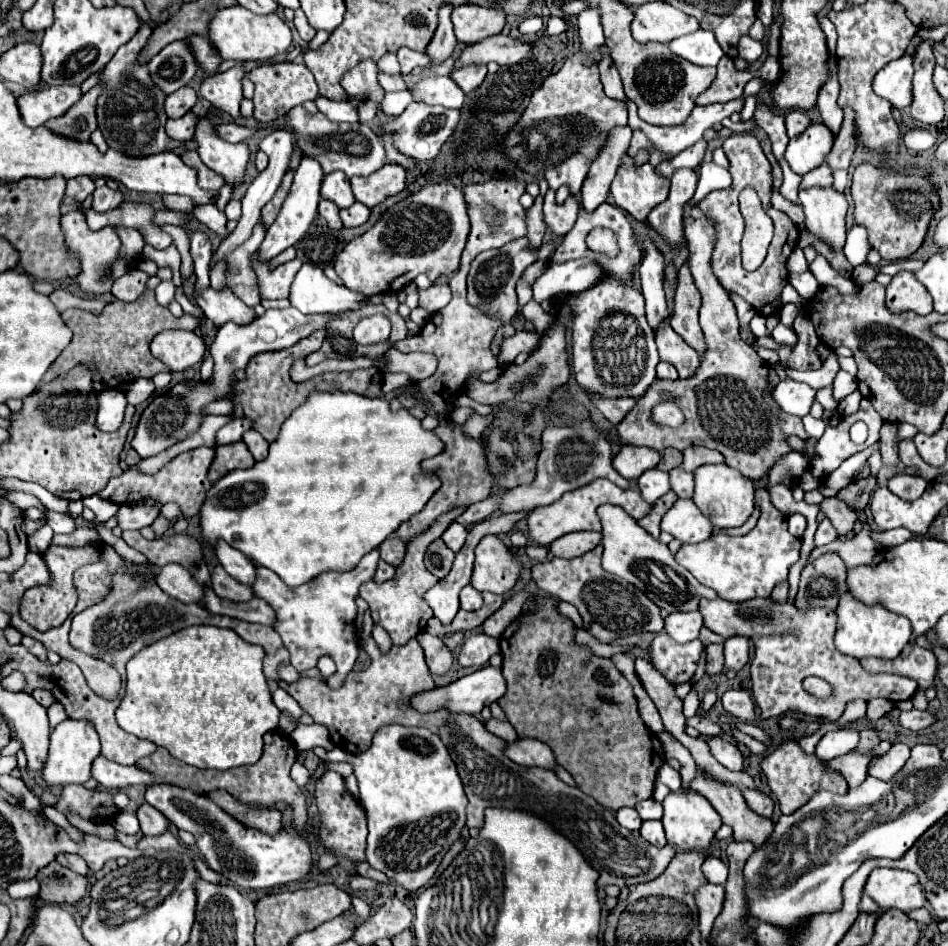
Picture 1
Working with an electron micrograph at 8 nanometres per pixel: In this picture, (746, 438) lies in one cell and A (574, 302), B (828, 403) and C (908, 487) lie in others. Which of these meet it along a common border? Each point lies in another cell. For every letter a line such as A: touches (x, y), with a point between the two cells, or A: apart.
A: touches (646, 388)
B: apart
C: apart

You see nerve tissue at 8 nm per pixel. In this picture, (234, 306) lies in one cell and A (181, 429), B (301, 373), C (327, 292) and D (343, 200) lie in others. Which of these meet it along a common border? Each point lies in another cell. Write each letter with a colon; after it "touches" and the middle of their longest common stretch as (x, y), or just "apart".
A: touches (237, 323)
B: apart
C: apart
D: apart

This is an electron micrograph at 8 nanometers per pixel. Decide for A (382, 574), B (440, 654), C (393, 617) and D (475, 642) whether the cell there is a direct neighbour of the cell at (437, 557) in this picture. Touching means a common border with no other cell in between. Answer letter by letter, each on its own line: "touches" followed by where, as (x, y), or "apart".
A: apart
B: apart
C: touches (424, 562)
D: apart

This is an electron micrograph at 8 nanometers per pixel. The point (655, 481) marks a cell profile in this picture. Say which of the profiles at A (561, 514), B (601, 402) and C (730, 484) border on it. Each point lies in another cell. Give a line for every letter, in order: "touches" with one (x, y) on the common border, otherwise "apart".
A: touches (641, 495)
B: apart
C: apart

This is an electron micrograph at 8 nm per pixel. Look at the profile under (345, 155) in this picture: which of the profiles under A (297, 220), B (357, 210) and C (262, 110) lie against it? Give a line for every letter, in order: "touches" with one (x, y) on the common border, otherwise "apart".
A: touches (317, 160)
B: apart
C: touches (299, 105)

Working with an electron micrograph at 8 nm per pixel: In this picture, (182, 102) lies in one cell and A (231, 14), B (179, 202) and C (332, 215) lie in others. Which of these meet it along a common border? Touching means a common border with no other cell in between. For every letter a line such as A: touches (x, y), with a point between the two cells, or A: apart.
A: apart
B: apart
C: apart

